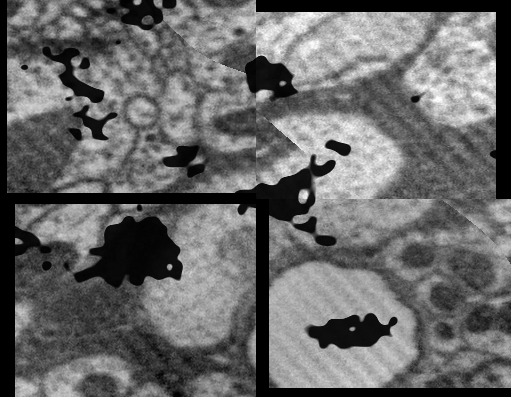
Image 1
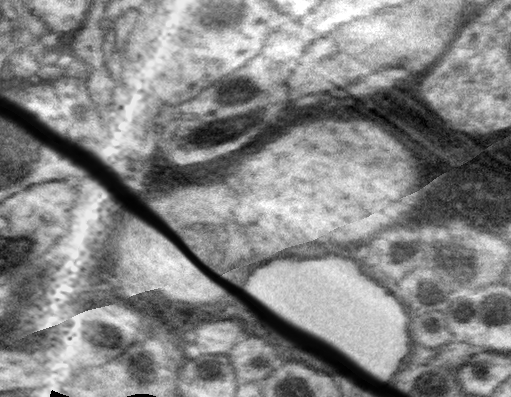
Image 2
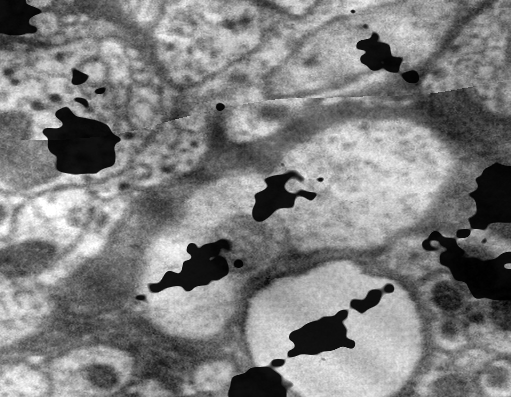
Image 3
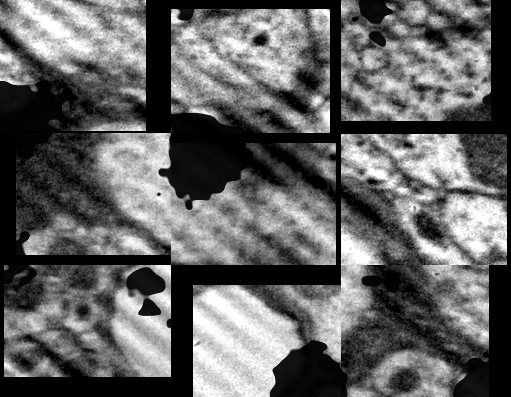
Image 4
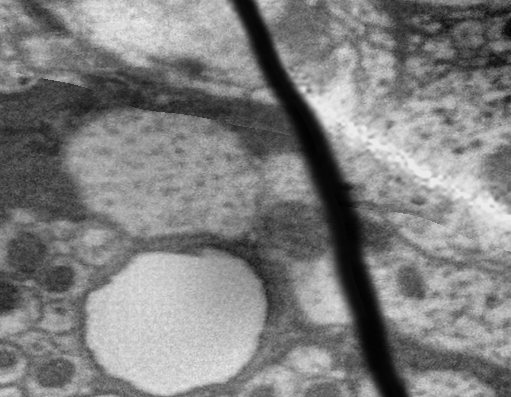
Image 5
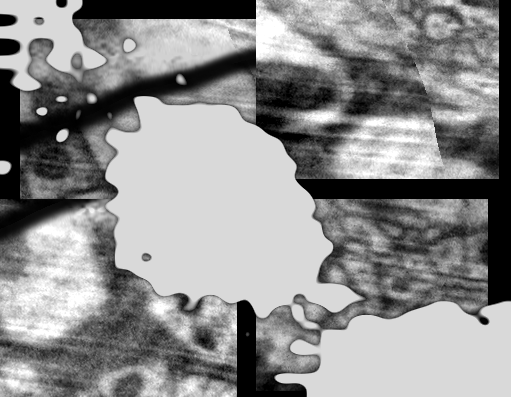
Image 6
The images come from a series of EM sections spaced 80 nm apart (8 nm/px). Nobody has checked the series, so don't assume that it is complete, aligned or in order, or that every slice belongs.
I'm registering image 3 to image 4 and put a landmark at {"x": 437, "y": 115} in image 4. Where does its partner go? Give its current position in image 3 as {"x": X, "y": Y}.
{"x": 31, "y": 128}

